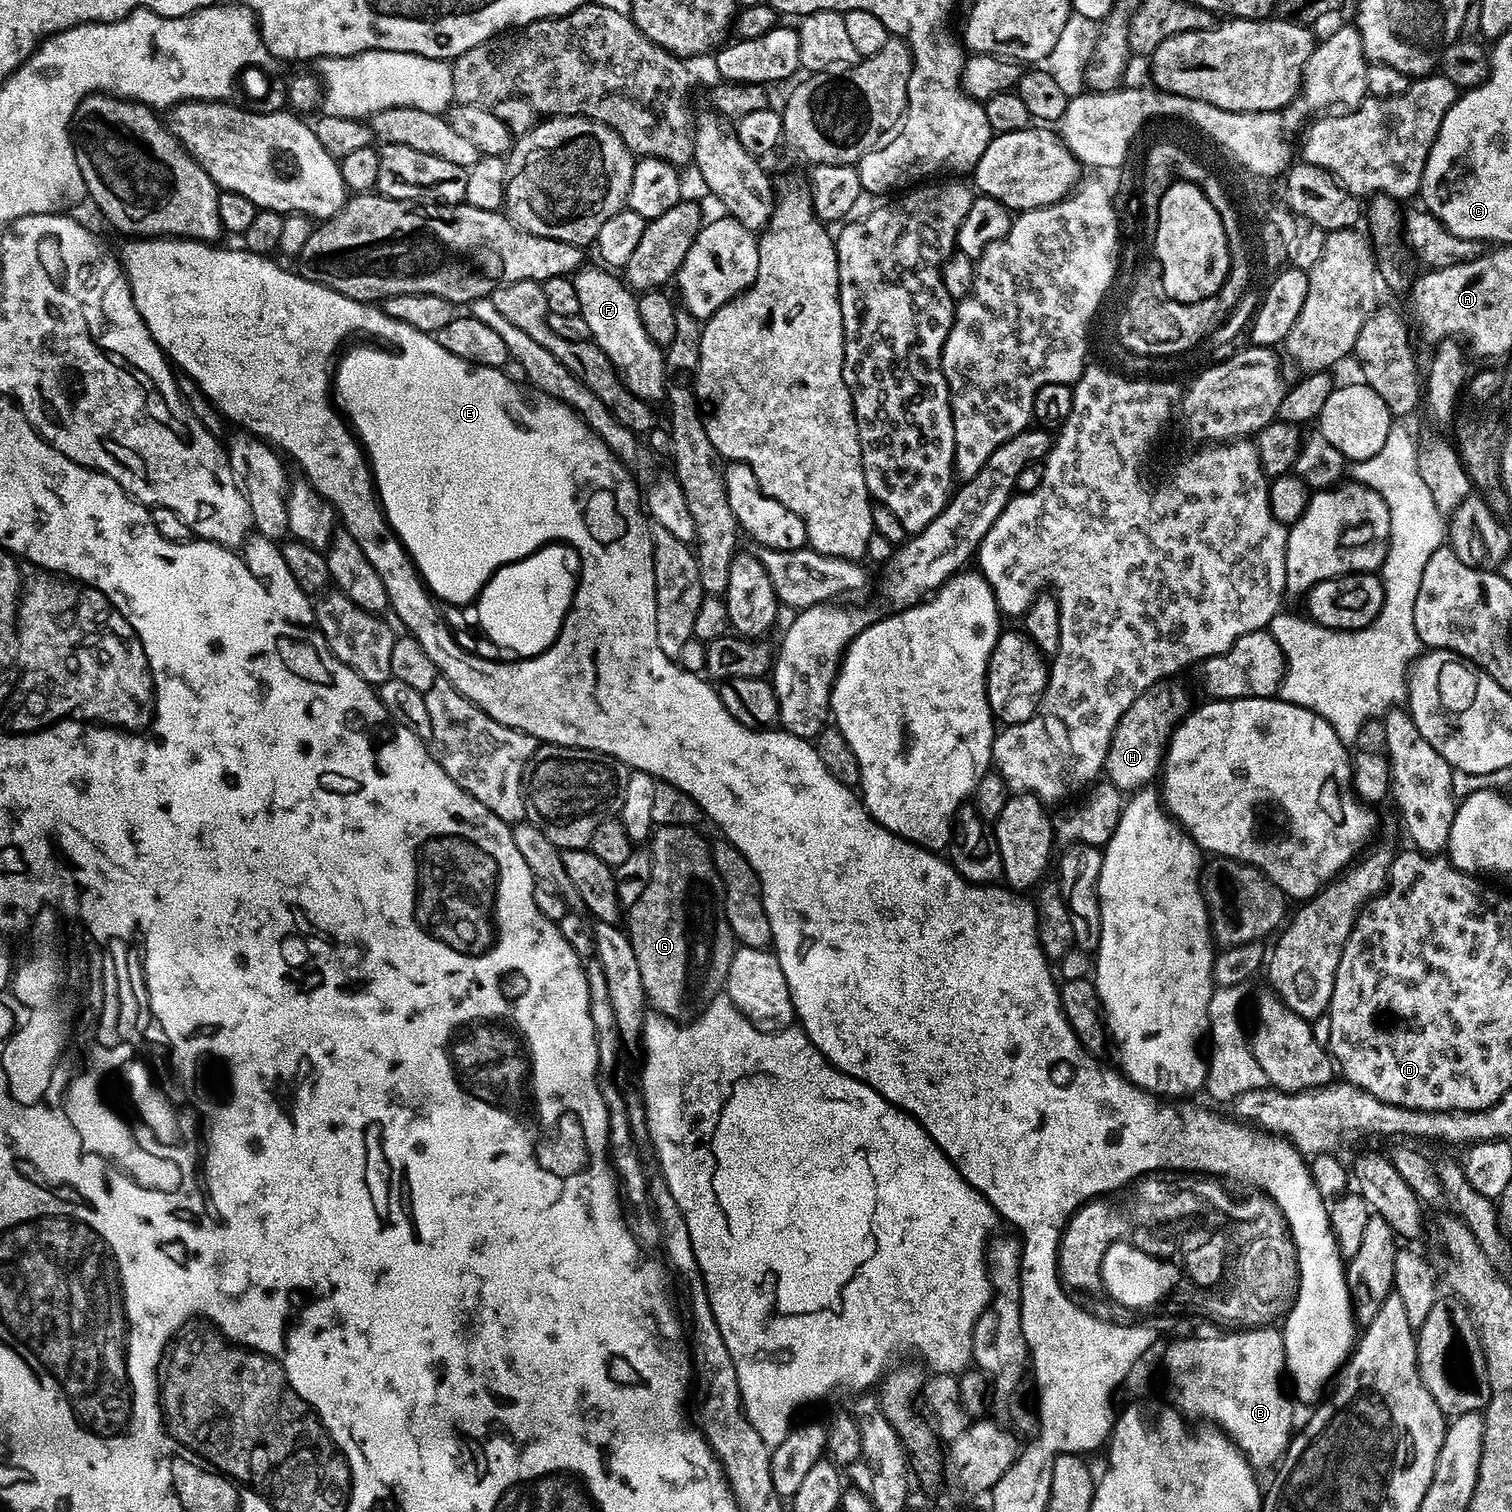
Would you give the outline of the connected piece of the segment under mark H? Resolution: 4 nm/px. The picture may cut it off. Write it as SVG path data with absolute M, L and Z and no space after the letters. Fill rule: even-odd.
M1175 679L1160 680L1150 686L1134 702L1130 710L1122 714L1118 726L1112 735L1110 750L1106 754L1103 775L1120 793L1131 794L1157 779L1162 768L1162 757L1168 747L1168 739L1176 725L1188 715L1188 692Z

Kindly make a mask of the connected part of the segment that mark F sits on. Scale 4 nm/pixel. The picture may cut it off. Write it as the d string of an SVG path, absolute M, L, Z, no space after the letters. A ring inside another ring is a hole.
M600 266L588 267L581 267L571 279L574 290L578 290L579 316L585 319L589 326L591 343L601 348L606 358L610 358L621 382L635 396L649 402L663 401L665 349L655 344L650 334L646 334L642 318L638 318L637 297L619 275Z

